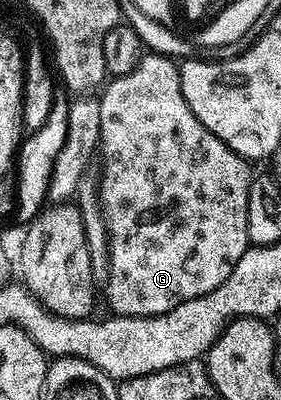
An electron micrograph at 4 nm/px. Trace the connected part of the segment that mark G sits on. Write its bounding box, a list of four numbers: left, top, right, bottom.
[100,56,252,317]

